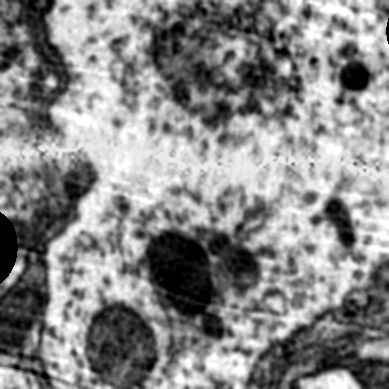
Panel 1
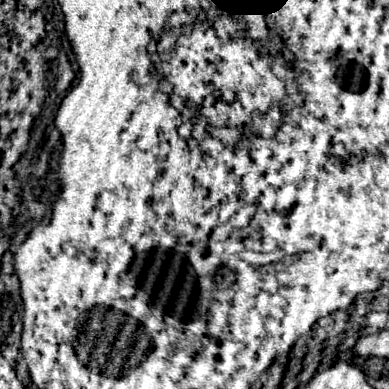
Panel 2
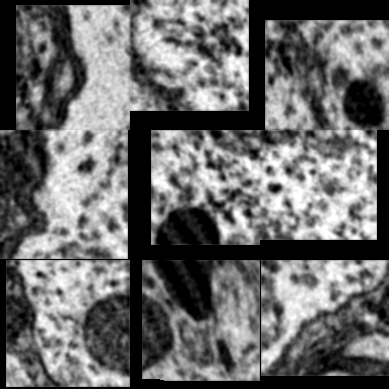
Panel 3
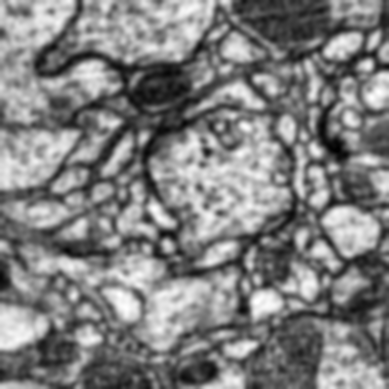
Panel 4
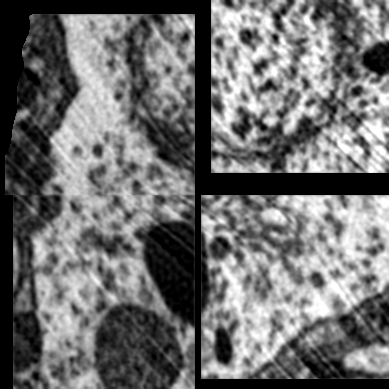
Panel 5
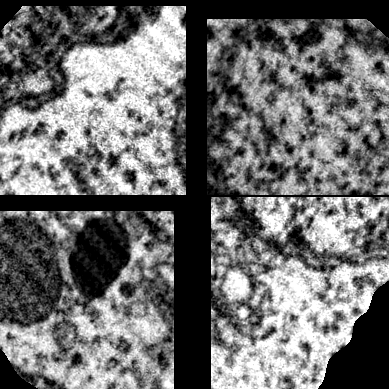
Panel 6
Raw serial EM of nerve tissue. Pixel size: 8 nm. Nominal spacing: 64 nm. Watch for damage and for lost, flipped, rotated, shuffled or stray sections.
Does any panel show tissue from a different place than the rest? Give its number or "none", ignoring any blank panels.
4

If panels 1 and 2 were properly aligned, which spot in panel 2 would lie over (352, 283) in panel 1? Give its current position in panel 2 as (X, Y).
(349, 284)

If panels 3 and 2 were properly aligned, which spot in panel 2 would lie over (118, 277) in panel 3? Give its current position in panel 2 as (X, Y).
(104, 284)

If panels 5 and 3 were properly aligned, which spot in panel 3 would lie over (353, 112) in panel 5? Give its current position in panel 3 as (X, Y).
(336, 134)

